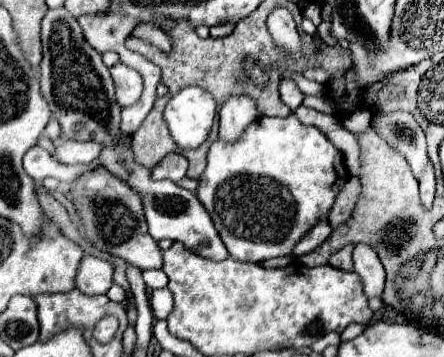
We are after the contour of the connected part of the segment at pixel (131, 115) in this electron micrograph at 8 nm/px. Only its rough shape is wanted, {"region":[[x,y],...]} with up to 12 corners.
{"region":[[143,79],[139,103],[121,113],[121,131],[133,135],[149,115],[161,79]]}

